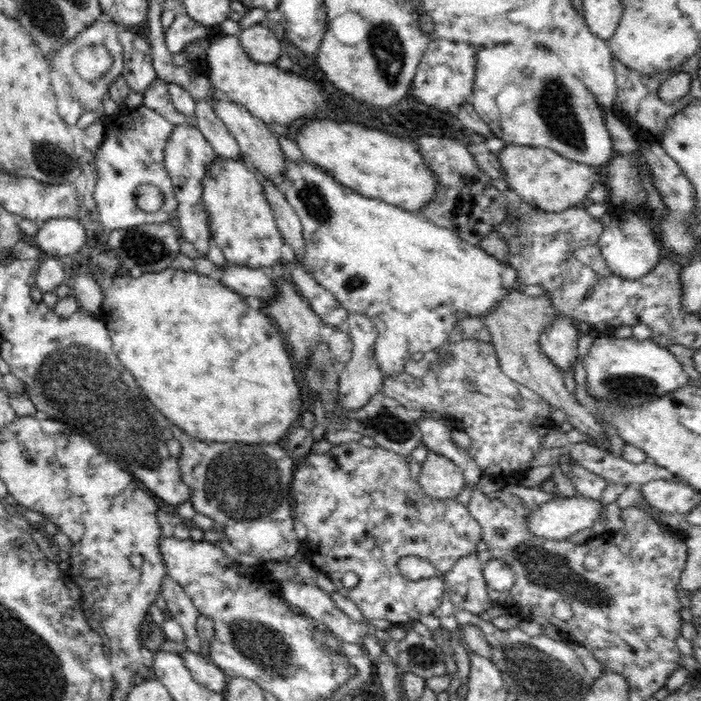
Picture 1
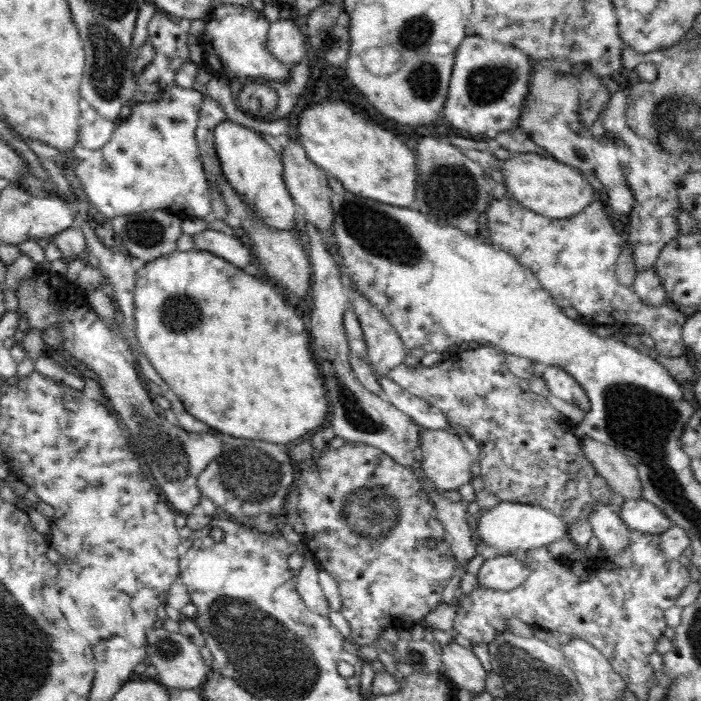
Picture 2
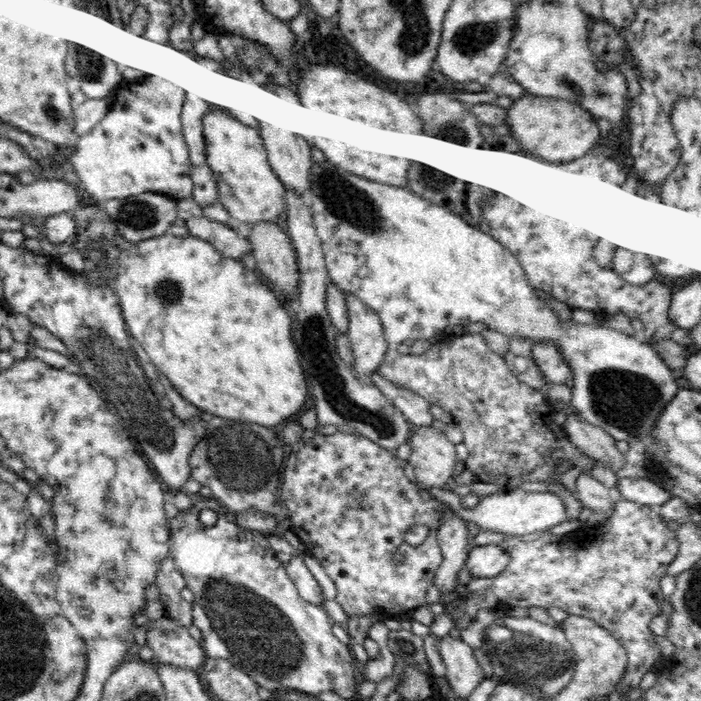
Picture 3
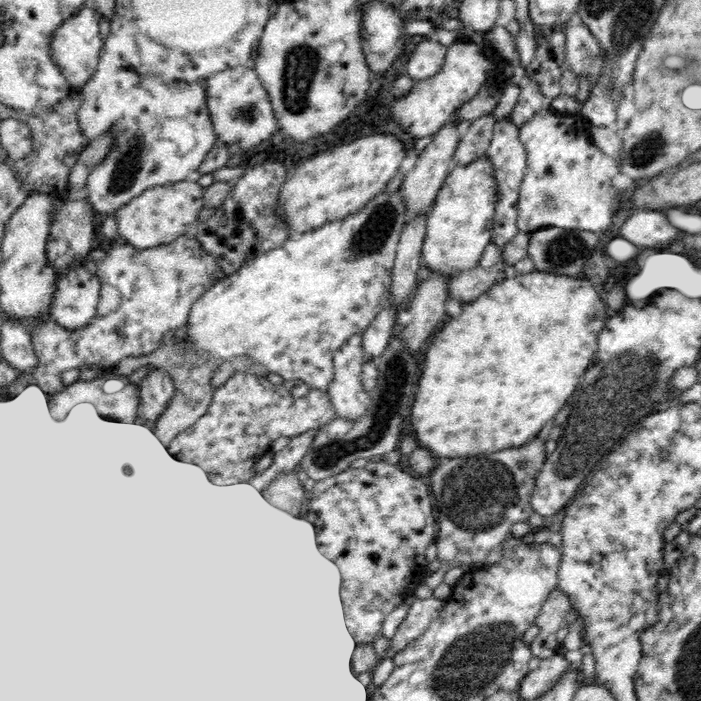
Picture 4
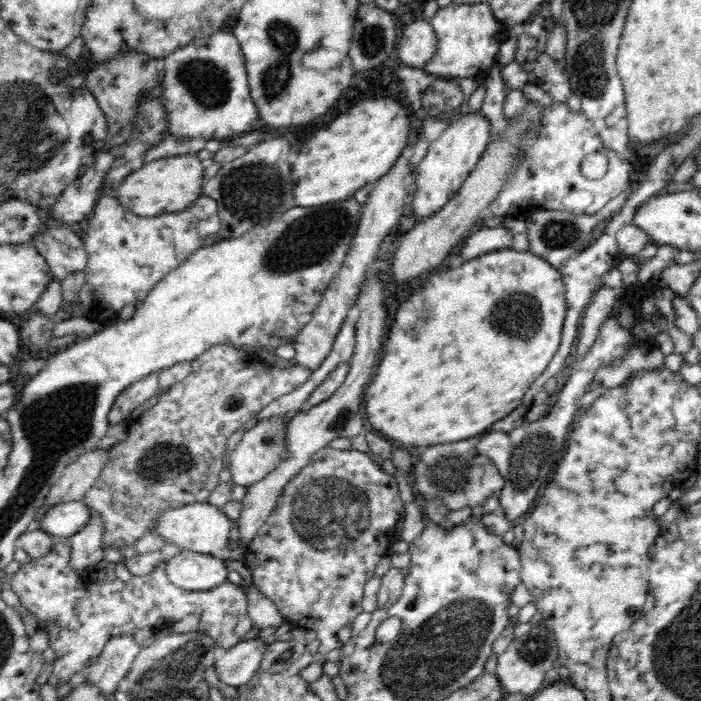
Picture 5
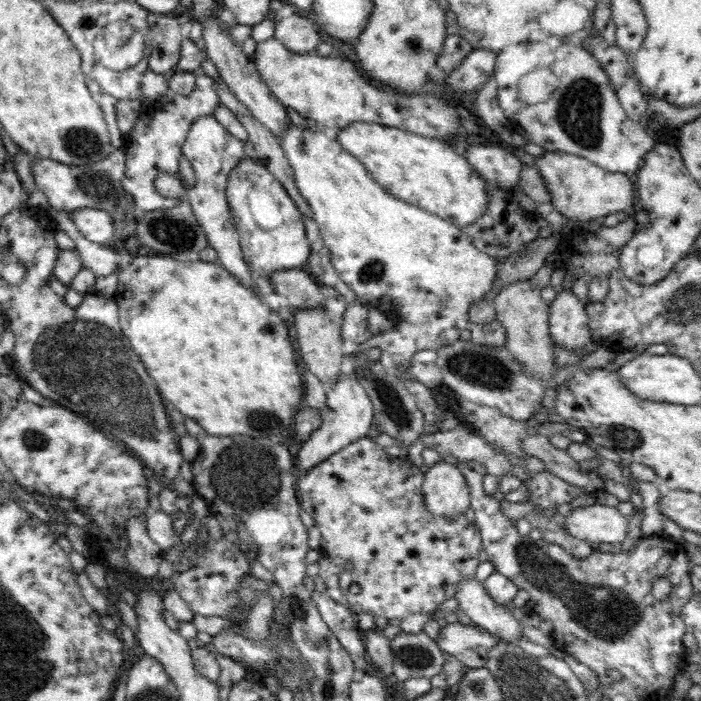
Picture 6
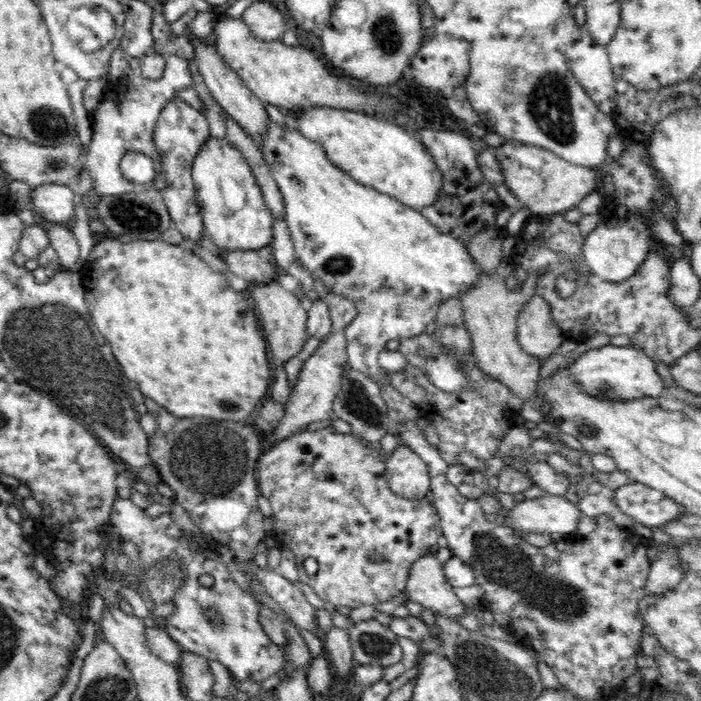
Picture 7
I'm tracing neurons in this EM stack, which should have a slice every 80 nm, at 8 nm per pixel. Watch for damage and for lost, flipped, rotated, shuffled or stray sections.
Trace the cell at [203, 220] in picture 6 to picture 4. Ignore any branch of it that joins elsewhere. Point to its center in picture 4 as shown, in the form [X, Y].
[506, 154]

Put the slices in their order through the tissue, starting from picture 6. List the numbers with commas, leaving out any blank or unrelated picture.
6, 7, 1, 4, 3, 2, 5

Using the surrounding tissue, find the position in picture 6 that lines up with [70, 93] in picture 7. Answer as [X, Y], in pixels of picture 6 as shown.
[101, 112]

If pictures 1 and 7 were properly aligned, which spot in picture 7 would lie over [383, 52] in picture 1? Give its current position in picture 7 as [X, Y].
[383, 39]

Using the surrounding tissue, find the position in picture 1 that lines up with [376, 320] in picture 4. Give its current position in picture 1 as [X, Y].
[331, 301]

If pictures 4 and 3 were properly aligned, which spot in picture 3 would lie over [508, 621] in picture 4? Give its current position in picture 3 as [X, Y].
[216, 585]

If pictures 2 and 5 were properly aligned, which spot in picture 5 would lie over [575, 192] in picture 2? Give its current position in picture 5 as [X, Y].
[125, 192]

